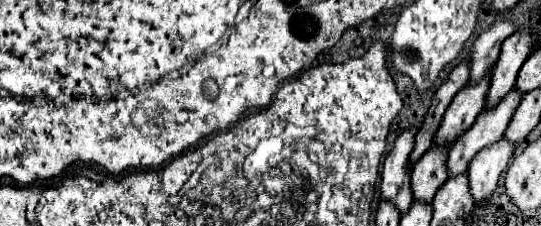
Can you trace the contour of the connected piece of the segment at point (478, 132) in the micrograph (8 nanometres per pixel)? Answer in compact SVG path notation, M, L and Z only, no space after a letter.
M511 90L497 104L497 108L493 108L489 112L481 112L477 116L473 128L469 132L465 132L465 136L461 136L461 140L457 140L457 144L453 144L453 148L447 154L447 174L449 176L457 176L457 174L467 172L469 162L473 160L473 156L479 150L501 140L519 100L521 100L521 94Z

